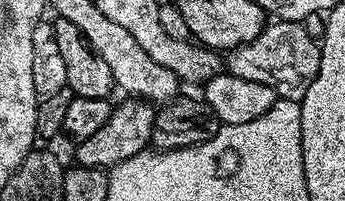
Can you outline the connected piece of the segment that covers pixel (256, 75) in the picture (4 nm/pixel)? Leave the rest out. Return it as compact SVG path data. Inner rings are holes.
M277 19L267 23L256 39L231 49L225 55L224 66L227 73L249 82L266 84L283 100L302 101L304 94L308 94L308 86L312 86L320 70L322 53L319 41L310 37L306 27L305 23Z

